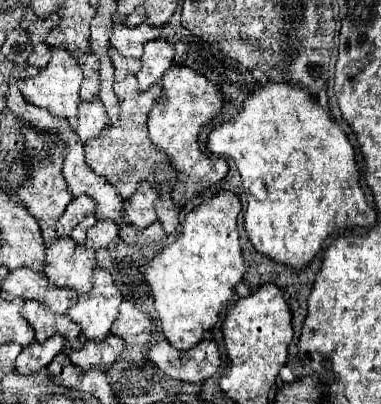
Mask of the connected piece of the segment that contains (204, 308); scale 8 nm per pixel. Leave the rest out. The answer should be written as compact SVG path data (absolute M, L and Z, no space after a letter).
M226 190L206 196L182 222L182 230L172 244L158 252L145 266L144 275L154 298L166 340L188 350L218 322L222 308L228 306L234 286L244 276L244 262L238 238L240 200Z

